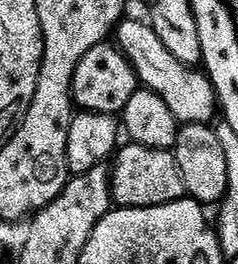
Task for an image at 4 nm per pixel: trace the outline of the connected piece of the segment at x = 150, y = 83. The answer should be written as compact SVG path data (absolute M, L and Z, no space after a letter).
M123 17L114 28L112 39L132 65L139 84L145 90L156 93L156 97L160 97L160 101L172 109L172 117L176 117L179 124L210 123L215 118L218 96L214 94L210 76L193 66L176 61L176 57L164 49L160 37L156 37L145 18Z

